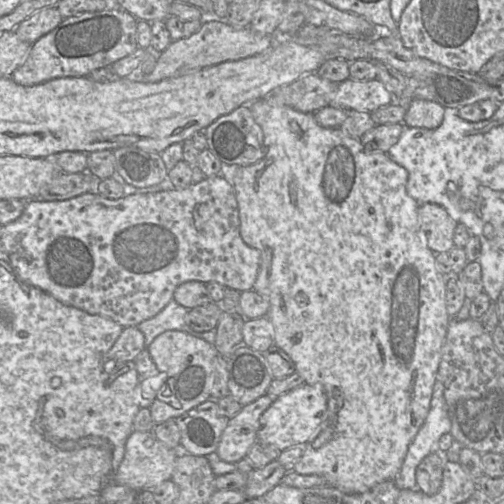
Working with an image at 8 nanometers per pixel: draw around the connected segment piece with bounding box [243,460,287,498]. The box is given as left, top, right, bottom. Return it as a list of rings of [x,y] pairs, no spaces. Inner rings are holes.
[[[274,460],[260,469],[253,469],[247,477],[243,489],[247,498],[262,498],[268,491],[281,483],[287,473],[278,460]]]

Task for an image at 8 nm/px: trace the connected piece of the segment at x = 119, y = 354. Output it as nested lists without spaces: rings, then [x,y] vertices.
[[[137,326],[123,328],[121,334],[108,352],[105,372],[113,372],[117,364],[134,361],[145,348],[145,338]]]

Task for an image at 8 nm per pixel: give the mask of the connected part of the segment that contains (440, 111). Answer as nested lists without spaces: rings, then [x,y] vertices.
[[[415,99],[406,107],[404,126],[411,128],[438,128],[445,116],[446,109],[434,101]]]

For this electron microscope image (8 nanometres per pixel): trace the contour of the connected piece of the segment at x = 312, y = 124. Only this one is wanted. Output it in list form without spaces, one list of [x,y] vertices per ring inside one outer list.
[[[270,94],[264,98],[258,99],[248,104],[255,122],[261,127],[264,136],[264,145],[266,147],[265,156],[255,164],[245,167],[237,167],[235,169],[226,169],[229,171],[229,178],[233,185],[235,196],[239,211],[240,220],[240,236],[242,240],[248,246],[257,249],[260,252],[260,267],[253,286],[253,290],[267,298],[269,302],[269,310],[267,317],[273,325],[274,329],[274,345],[281,348],[293,361],[295,365],[295,372],[298,373],[304,380],[304,383],[309,385],[320,385],[323,387],[327,397],[327,408],[325,417],[319,426],[318,430],[313,436],[305,443],[303,454],[300,460],[295,464],[292,471],[300,475],[318,475],[323,477],[328,485],[331,485],[340,491],[347,494],[357,494],[368,491],[375,485],[387,480],[393,480],[396,474],[399,472],[407,449],[418,430],[424,423],[429,408],[433,393],[433,387],[437,376],[438,366],[440,362],[440,356],[442,352],[442,346],[447,334],[448,324],[450,321],[450,315],[447,313],[446,308],[446,277],[440,273],[435,266],[435,254],[427,247],[424,242],[419,227],[419,204],[415,199],[410,197],[406,191],[406,185],[408,181],[408,171],[401,165],[394,162],[387,153],[381,152],[369,152],[367,151],[359,139],[350,137],[345,134],[339,127],[337,128],[324,128],[320,126],[314,113],[302,113],[289,106],[287,106],[281,98],[276,94]]]

